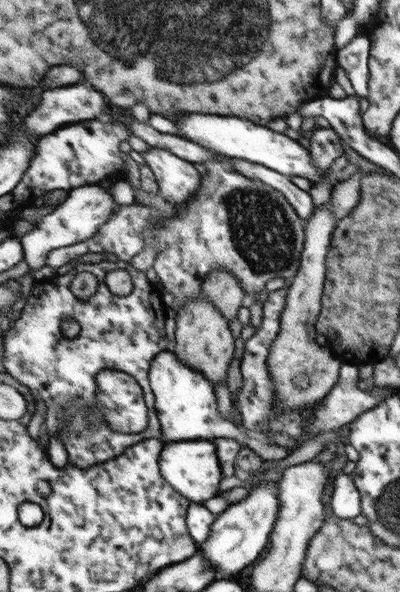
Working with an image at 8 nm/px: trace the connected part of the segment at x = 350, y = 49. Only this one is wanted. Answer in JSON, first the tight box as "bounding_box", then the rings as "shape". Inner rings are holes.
{"bounding_box":[337,35,371,104],"shape":[[[356,35],[337,52],[337,65],[345,69],[356,96],[365,104],[368,95],[369,69],[368,62],[371,51],[371,38]]]}

